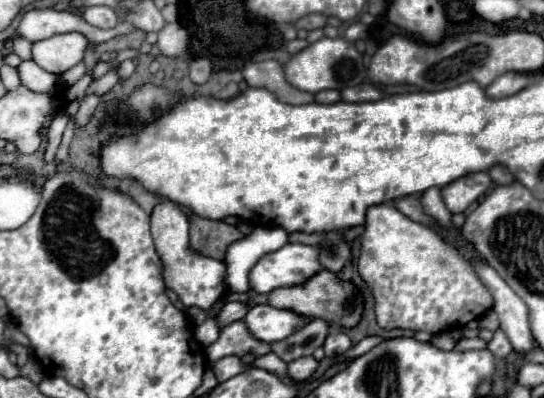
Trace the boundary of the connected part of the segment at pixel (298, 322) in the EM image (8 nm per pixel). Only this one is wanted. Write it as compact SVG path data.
M257 304L247 312L243 322L253 338L271 344L301 330L307 324L307 318L291 310L279 310L269 304Z

